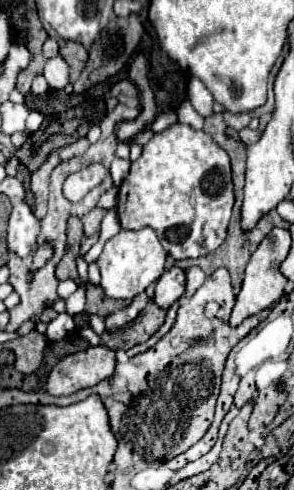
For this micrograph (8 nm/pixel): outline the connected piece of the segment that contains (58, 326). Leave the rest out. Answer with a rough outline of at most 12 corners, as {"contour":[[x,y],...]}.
{"contour":[[59,313],[45,331],[49,341],[61,341],[75,329],[73,317]]}

